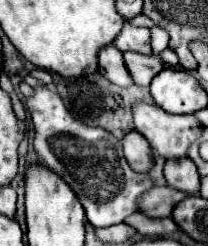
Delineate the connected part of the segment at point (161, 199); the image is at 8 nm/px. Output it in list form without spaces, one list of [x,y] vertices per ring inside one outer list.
[[[153,187],[141,195],[141,201],[137,203],[137,211],[149,217],[171,217],[173,207],[185,197],[187,197],[185,193],[173,187]]]

